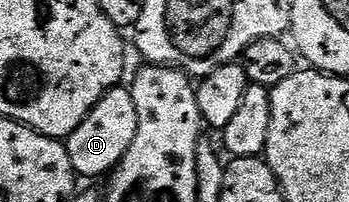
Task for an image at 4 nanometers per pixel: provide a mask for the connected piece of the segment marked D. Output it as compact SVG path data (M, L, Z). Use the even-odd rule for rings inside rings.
M123 85L110 87L101 97L101 101L97 101L97 105L93 105L93 109L85 117L85 121L81 121L81 125L77 125L77 129L73 129L73 133L67 136L65 140L69 161L73 165L76 176L103 174L103 176L106 176L114 171L119 166L119 162L125 157L125 153L129 149L129 145L136 133L137 105L133 105L133 97L130 90Z

